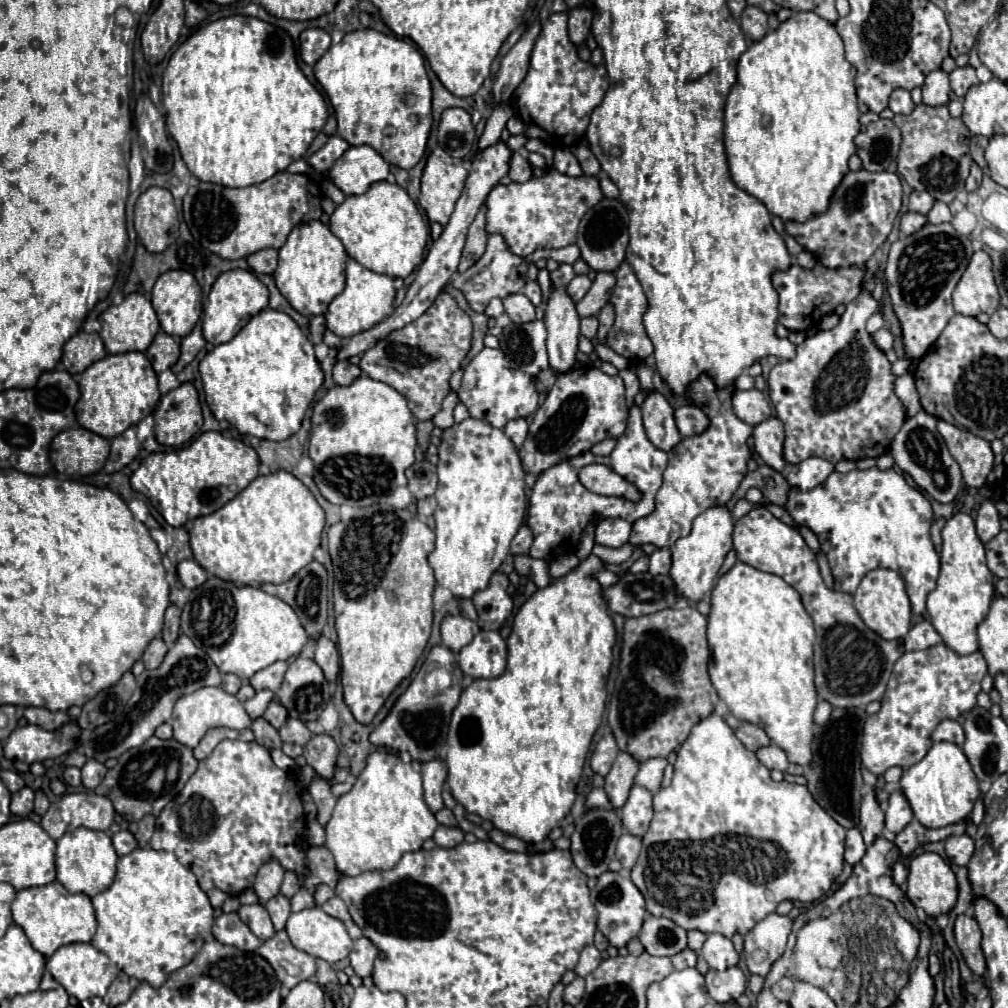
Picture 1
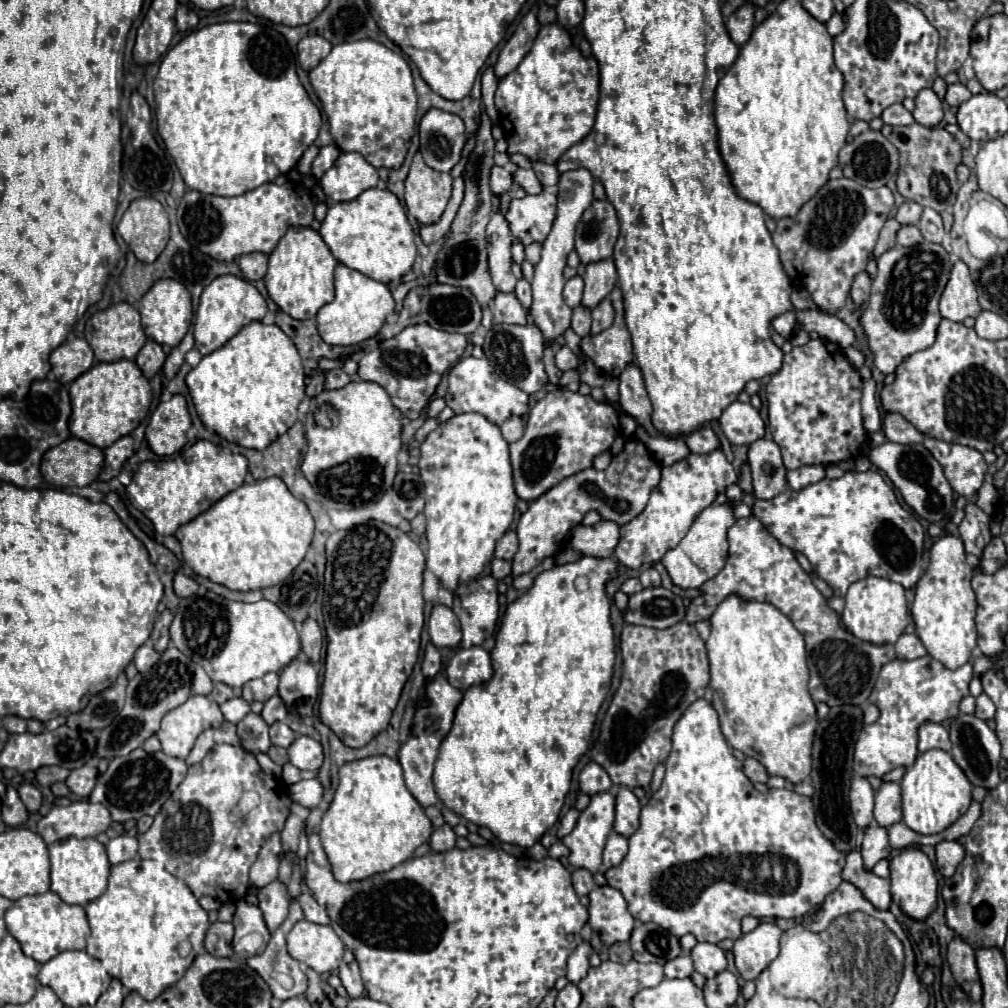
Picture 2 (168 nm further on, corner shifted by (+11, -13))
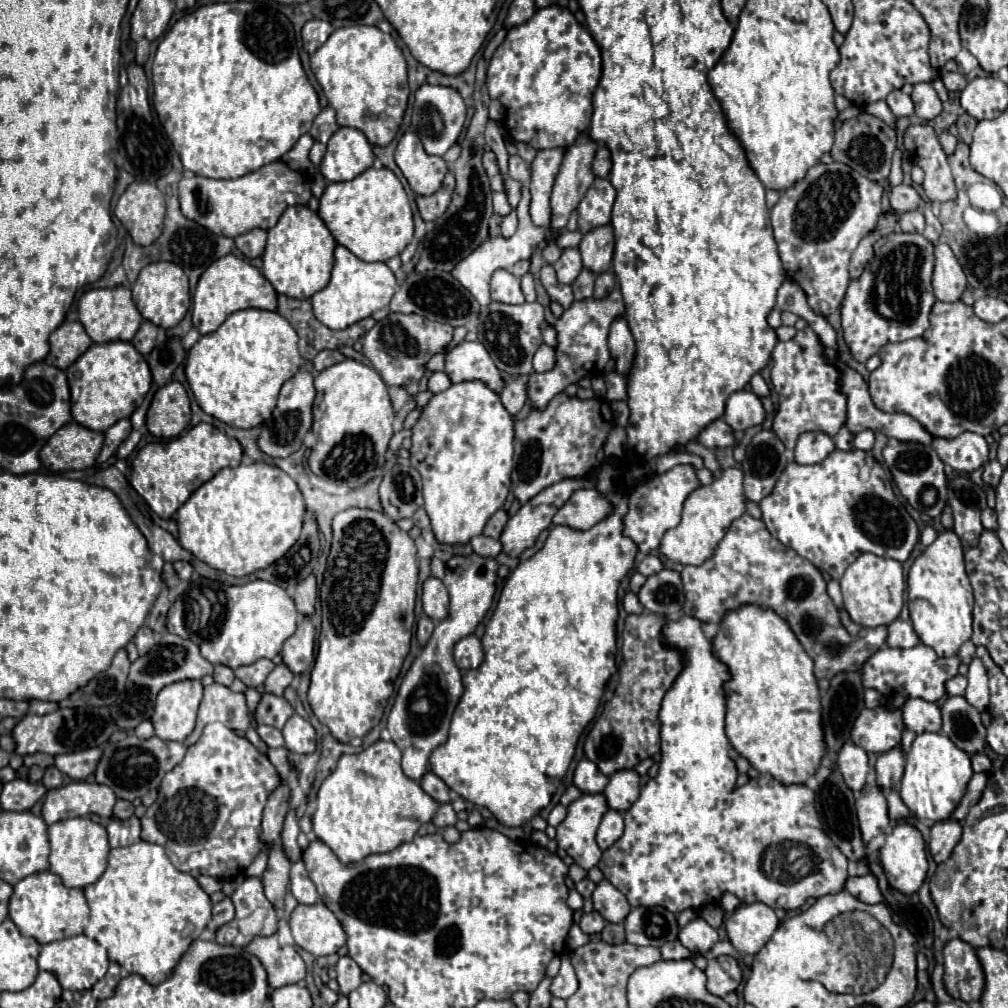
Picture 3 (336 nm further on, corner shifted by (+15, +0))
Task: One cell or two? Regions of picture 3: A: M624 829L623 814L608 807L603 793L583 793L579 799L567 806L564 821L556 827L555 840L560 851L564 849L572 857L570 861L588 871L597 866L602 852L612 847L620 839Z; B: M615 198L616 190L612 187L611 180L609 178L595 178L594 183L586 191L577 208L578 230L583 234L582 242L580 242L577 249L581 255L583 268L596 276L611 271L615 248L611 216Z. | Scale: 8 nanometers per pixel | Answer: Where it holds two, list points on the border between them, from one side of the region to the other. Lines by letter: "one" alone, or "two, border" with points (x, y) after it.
A: two, border (608, 807), (601, 817), (595, 834), (596, 844), (602, 851)
B: two, border (610, 224), (594, 227), (583, 234)

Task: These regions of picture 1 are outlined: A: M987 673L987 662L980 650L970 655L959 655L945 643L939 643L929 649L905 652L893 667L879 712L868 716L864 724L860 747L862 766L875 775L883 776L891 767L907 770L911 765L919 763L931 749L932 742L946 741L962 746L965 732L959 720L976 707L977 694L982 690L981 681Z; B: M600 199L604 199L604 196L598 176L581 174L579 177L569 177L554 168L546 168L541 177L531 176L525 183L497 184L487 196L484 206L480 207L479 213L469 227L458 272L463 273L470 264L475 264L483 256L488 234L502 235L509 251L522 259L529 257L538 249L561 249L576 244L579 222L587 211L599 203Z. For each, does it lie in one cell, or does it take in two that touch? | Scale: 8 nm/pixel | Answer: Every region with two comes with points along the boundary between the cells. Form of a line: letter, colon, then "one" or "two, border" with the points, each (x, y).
A: two, border (958, 720), (945, 718), (930, 734), (932, 741)
B: two, border (484, 205), (485, 229), (488, 233)

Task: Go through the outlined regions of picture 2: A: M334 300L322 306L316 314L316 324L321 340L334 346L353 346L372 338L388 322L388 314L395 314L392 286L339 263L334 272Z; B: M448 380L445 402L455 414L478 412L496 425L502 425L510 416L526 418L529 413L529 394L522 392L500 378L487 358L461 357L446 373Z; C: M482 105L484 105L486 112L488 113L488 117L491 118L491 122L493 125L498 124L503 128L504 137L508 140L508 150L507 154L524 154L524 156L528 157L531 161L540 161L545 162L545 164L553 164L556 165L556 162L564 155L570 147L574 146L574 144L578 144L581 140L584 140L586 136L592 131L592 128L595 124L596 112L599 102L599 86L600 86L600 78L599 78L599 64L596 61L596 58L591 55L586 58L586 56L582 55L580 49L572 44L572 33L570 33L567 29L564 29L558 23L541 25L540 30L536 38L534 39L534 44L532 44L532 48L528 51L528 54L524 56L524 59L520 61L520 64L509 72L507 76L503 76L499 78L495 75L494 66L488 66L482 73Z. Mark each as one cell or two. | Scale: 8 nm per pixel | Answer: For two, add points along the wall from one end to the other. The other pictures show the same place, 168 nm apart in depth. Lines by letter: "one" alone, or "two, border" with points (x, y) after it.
A: one
B: one
C: two, border (499, 79), (493, 97), (499, 122)

